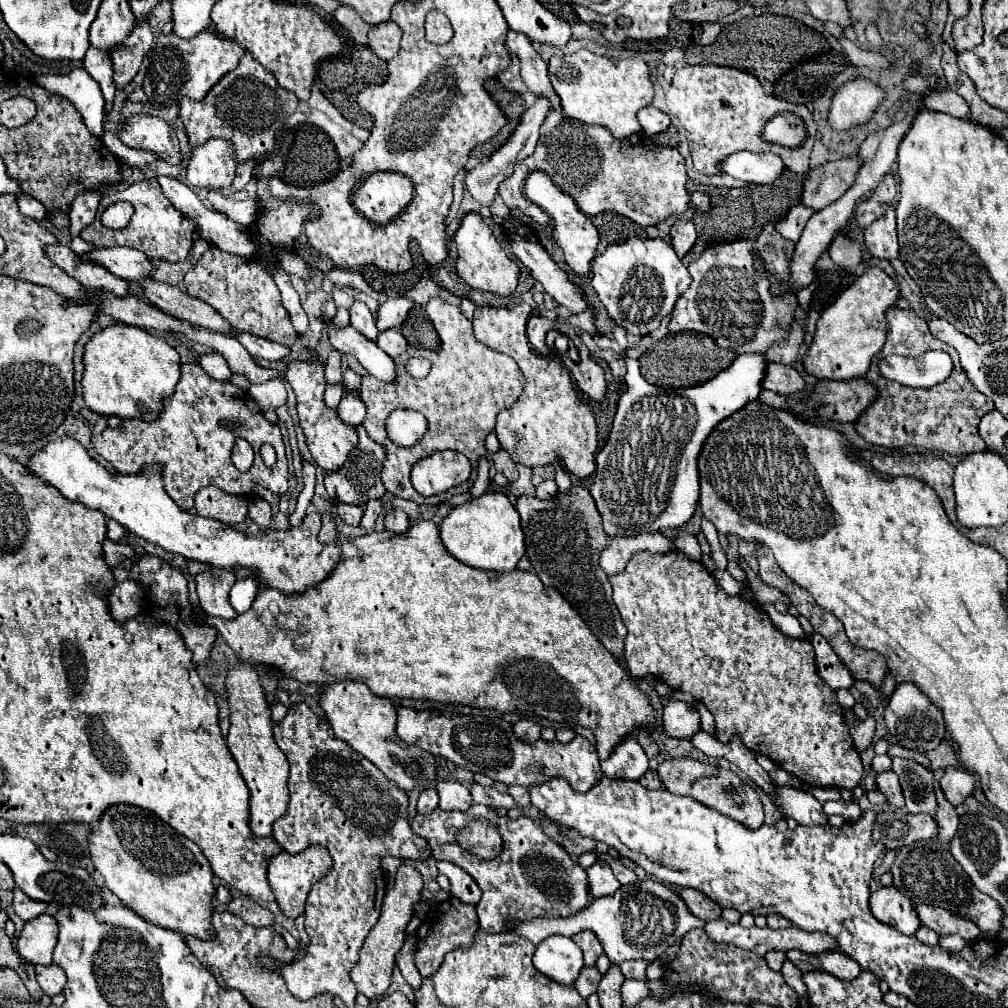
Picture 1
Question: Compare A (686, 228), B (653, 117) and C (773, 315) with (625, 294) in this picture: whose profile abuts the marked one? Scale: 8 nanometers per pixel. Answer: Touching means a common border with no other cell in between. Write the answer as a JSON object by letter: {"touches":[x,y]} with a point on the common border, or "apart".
{"A":{"touches":[674,250]},"B":"apart","C":{"touches":[683,292]}}

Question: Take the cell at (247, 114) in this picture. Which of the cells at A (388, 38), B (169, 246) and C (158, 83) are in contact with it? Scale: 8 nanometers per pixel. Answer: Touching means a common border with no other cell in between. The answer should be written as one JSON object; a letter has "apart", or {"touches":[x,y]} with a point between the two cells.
{"A":"apart","B":"apart","C":{"touches":[213,85]}}

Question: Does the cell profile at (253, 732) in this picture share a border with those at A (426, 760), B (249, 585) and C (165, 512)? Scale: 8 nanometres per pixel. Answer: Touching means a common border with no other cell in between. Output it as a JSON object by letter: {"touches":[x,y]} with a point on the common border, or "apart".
{"A":{"touches":[362,683]},"B":{"touches":[252,602]},"C":{"touches":[311,587]}}

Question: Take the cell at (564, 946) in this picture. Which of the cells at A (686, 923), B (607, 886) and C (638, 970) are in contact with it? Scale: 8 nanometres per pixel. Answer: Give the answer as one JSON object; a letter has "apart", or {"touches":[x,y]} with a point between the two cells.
{"A":{"touches":[554,934]},"B":"apart","C":"apart"}

